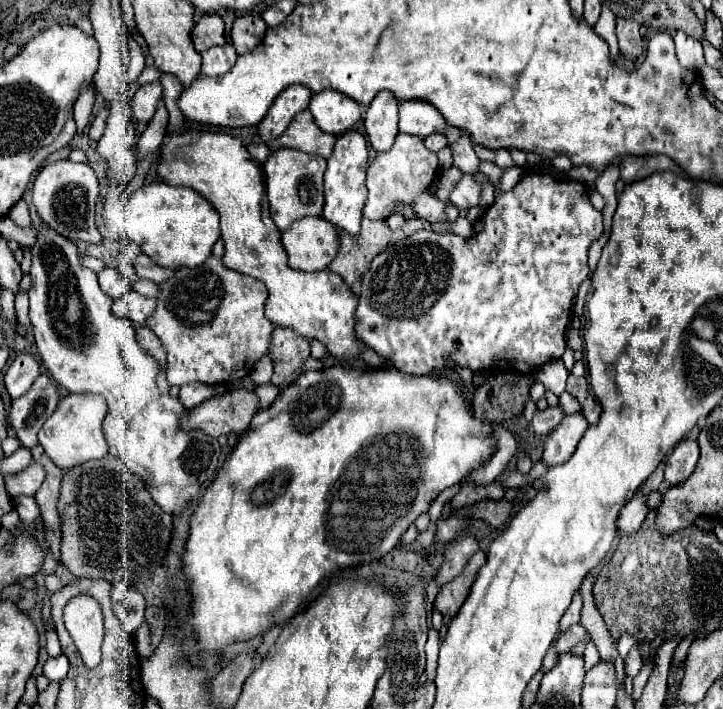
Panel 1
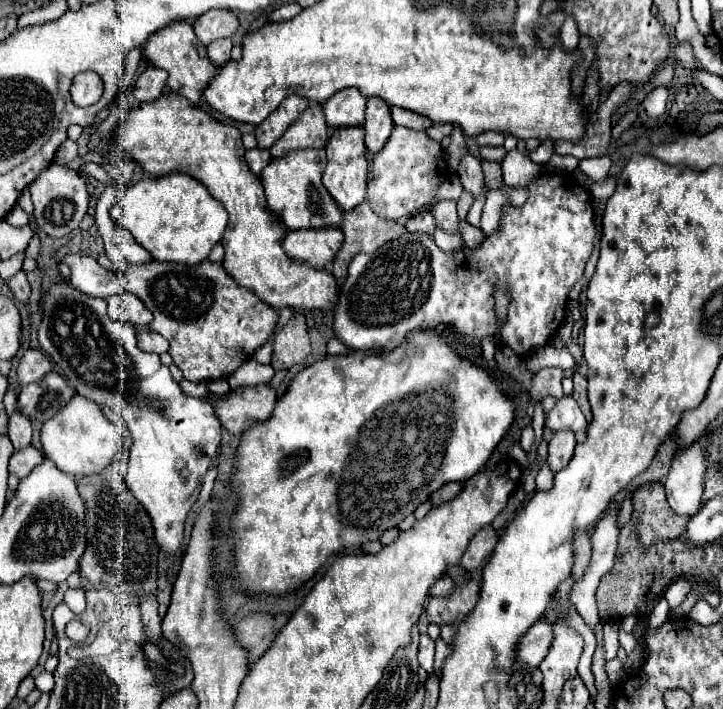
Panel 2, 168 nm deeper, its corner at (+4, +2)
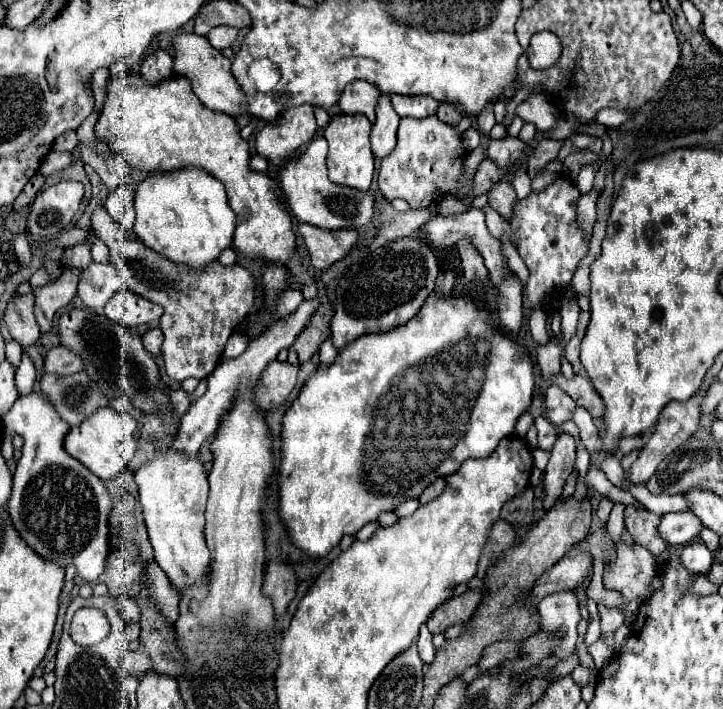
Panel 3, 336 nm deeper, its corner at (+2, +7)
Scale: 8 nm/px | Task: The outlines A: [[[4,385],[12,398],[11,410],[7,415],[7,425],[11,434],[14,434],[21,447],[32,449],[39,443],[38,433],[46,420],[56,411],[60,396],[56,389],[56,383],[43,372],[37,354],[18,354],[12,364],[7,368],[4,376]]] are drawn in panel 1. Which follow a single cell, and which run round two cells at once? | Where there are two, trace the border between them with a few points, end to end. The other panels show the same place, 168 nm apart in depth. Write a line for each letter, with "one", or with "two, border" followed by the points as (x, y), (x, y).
A: two, border (42, 371), (23, 393), (12, 400)

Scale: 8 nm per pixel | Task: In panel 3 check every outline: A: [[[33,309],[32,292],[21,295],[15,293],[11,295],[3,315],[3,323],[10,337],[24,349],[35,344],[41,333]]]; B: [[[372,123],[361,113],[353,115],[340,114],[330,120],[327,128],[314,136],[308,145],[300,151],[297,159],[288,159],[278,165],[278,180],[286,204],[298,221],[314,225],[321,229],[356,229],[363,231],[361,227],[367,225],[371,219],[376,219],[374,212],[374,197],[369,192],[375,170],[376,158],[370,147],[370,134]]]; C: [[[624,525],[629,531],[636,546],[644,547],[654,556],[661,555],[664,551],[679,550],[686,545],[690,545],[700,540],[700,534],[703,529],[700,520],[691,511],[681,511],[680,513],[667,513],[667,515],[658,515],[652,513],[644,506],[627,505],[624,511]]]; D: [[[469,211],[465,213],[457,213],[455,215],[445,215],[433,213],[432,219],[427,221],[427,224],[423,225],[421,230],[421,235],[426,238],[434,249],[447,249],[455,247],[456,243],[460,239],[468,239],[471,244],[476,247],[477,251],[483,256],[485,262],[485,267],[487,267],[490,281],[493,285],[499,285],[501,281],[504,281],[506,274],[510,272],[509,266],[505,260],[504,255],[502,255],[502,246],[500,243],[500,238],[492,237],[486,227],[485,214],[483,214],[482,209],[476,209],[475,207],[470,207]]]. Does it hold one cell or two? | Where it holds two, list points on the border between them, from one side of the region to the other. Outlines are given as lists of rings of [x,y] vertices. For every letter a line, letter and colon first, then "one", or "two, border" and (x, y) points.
A: one
B: two, border (319, 134), (327, 143), (327, 177), (335, 183), (358, 190), (368, 190)
C: two, border (662, 516), (657, 528), (658, 533), (671, 548)
D: one

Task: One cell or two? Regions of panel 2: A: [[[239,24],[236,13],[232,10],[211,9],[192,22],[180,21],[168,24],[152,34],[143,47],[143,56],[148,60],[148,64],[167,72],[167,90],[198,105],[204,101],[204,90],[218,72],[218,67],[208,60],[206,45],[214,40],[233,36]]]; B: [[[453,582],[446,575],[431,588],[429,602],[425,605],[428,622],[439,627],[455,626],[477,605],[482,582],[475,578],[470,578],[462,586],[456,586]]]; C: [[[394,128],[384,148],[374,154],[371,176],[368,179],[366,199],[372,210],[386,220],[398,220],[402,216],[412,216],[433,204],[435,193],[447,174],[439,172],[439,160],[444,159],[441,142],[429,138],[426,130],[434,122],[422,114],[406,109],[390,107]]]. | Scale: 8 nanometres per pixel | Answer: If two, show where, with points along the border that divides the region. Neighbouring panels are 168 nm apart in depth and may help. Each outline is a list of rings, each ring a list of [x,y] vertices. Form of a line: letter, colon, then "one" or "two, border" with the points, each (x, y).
A: two, border (191, 22), (195, 35), (205, 45)
B: two, border (456, 586), (447, 596), (430, 597)
C: two, border (394, 125), (398, 124), (411, 129), (425, 131)

